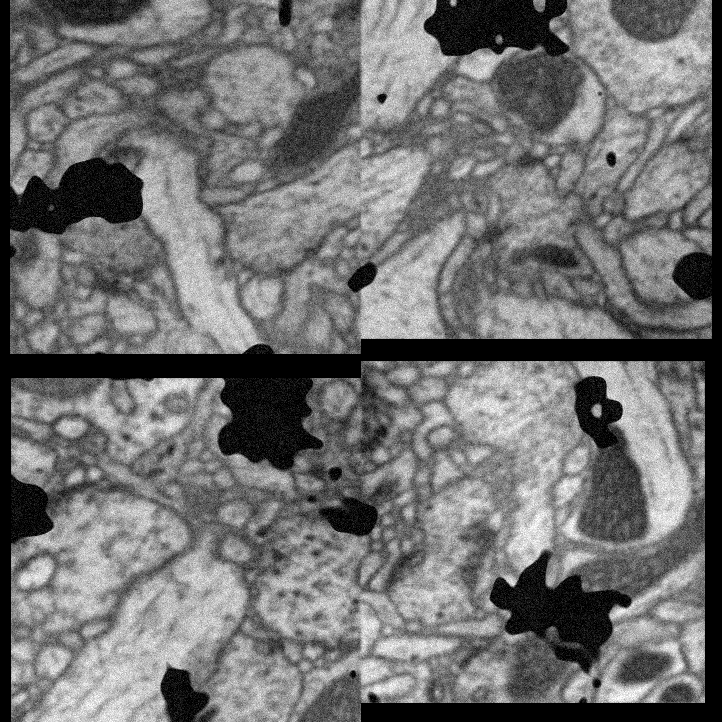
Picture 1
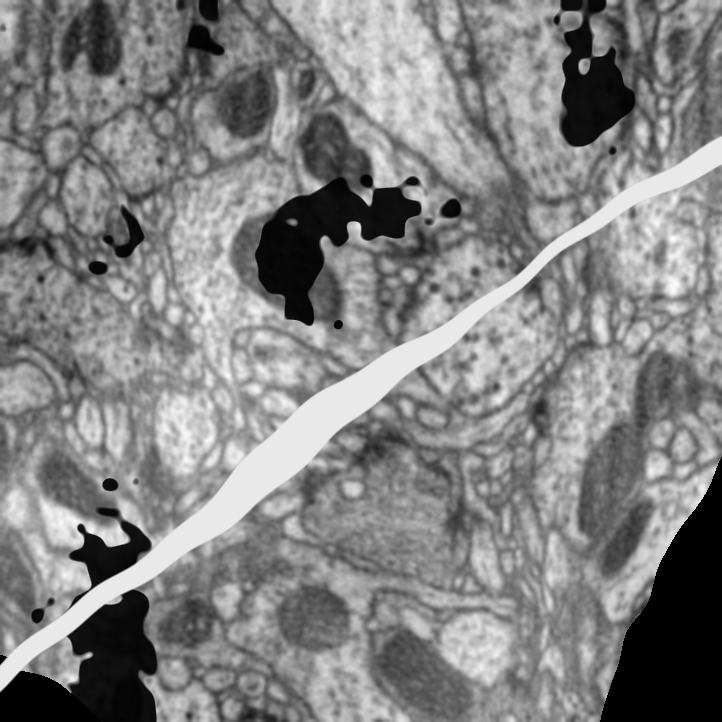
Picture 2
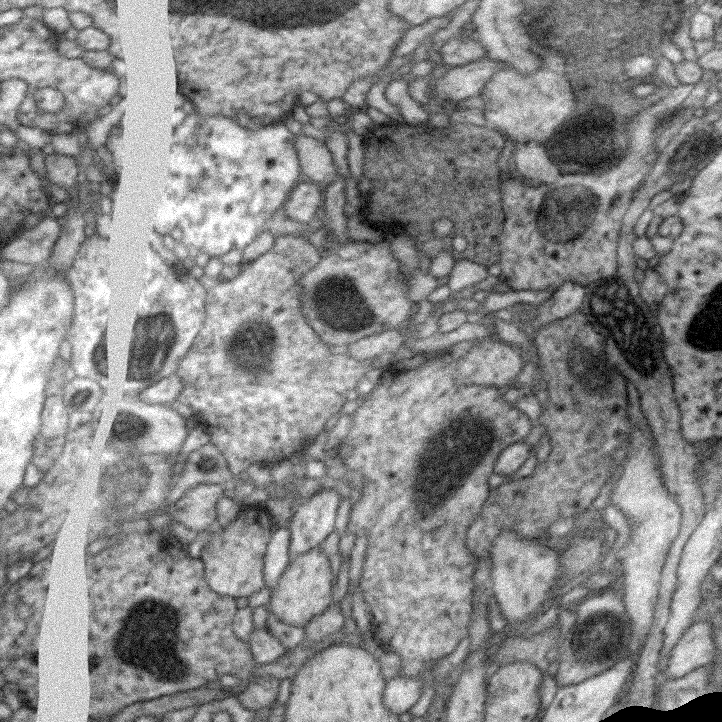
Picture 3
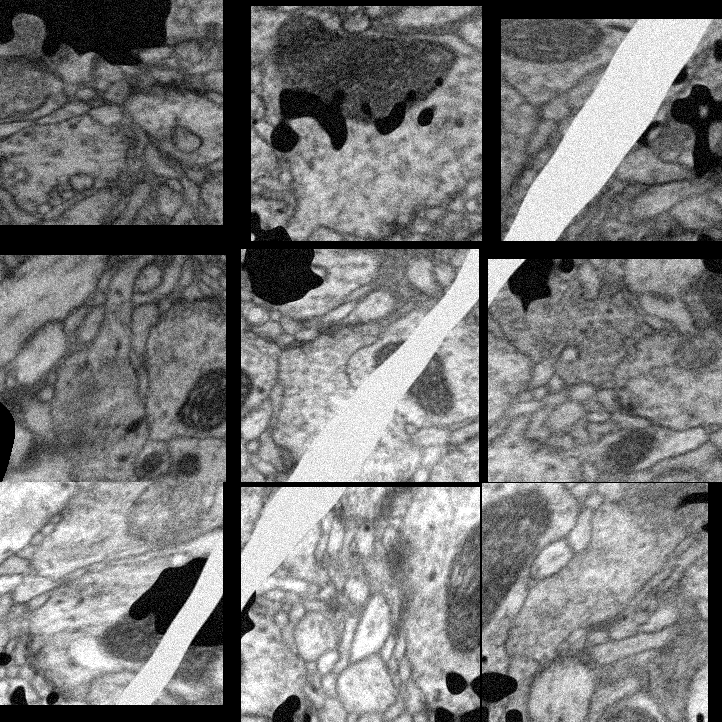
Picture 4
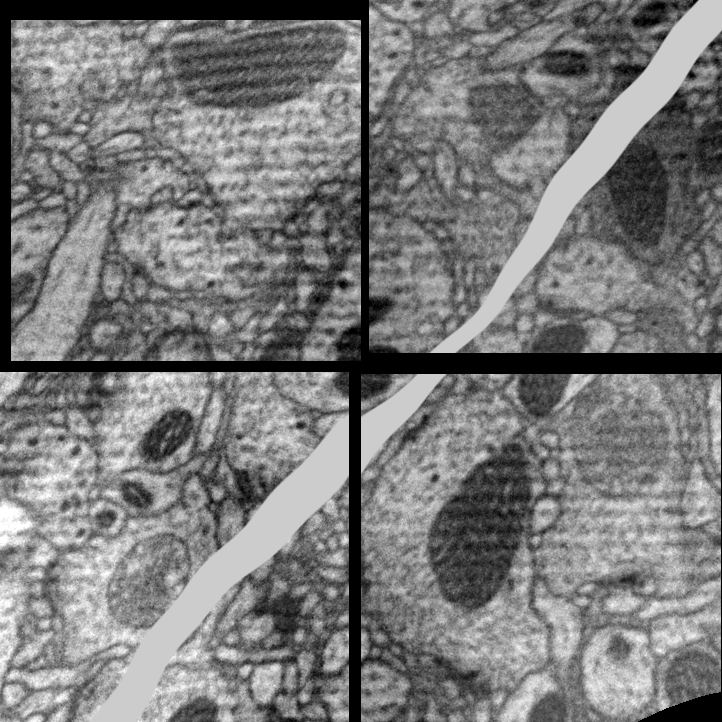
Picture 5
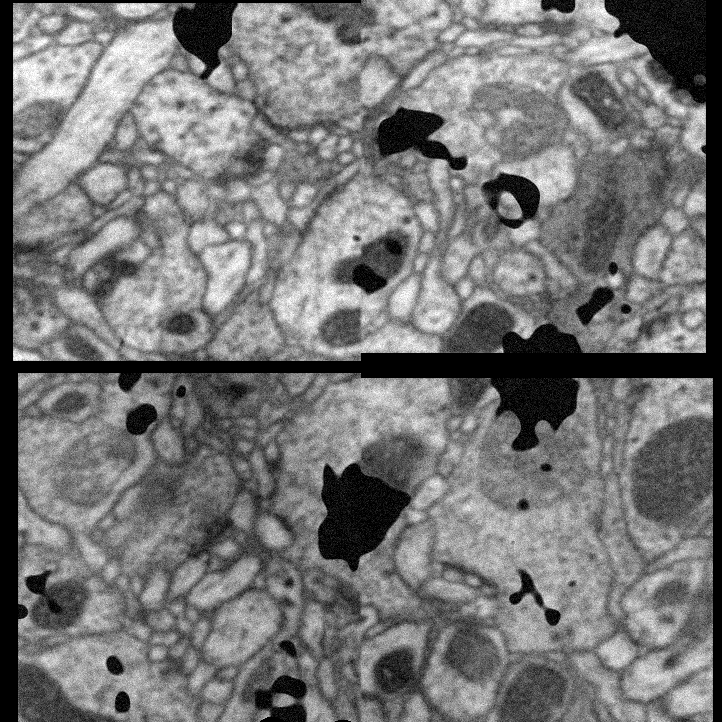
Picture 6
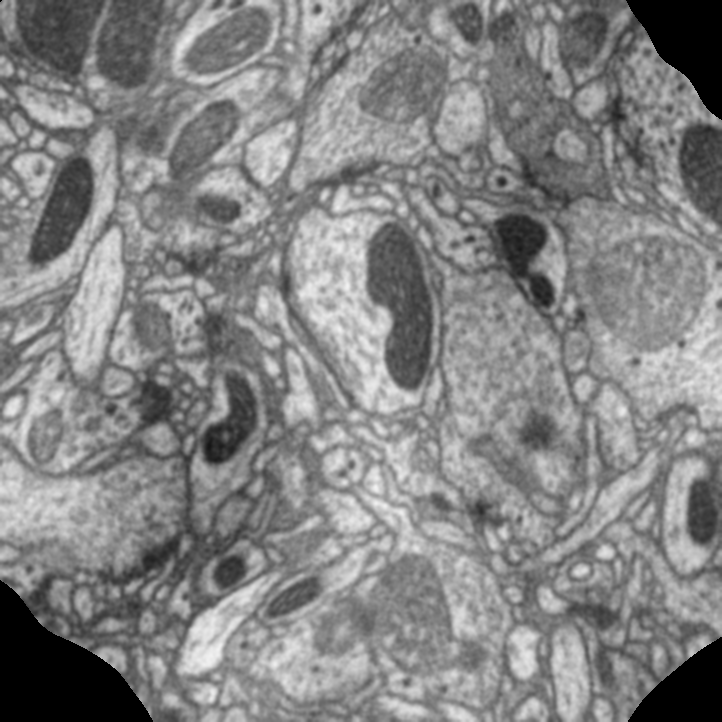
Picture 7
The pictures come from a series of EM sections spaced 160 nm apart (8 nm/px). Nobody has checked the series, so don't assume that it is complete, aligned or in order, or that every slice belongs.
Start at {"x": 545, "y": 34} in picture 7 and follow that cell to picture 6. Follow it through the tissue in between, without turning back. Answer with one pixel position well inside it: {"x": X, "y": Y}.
{"x": 650, "y": 252}

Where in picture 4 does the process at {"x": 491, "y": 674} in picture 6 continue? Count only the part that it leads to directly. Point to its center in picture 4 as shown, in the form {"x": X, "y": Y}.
{"x": 560, "y": 695}

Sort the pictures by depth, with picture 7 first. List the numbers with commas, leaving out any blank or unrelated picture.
7, 6, 5, 4, 3, 2, 1

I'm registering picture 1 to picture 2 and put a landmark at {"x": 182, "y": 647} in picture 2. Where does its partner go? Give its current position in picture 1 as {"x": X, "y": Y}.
{"x": 314, "y": 349}

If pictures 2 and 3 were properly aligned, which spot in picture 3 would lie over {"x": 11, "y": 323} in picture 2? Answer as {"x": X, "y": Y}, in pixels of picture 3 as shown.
{"x": 452, "y": 583}

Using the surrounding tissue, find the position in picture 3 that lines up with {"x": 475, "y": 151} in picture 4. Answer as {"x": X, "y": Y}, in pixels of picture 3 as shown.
{"x": 375, "y": 65}

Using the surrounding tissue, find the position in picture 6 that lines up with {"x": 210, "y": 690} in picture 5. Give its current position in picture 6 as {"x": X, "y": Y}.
{"x": 108, "y": 560}

